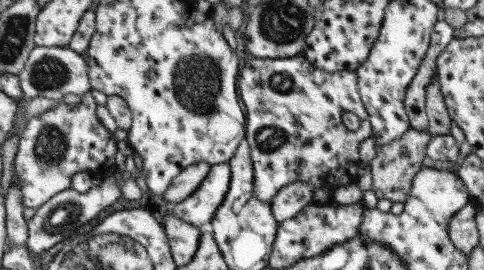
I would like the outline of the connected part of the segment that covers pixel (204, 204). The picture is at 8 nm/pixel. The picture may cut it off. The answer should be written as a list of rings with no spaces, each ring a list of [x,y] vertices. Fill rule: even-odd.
[[[226,162],[210,165],[198,188],[181,202],[173,203],[168,214],[191,226],[207,227],[215,210],[223,202],[229,181],[230,170]]]

